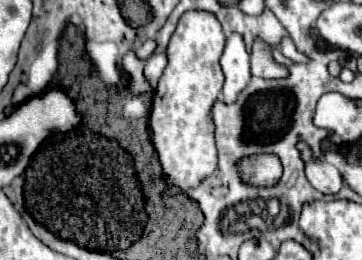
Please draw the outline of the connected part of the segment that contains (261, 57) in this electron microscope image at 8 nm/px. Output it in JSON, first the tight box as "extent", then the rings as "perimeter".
{"extent":[251,41,287,77],"perimeter":[[[255,41],[251,51],[251,73],[257,77],[285,77],[287,67],[277,65],[271,59],[271,45],[263,41]]]}

